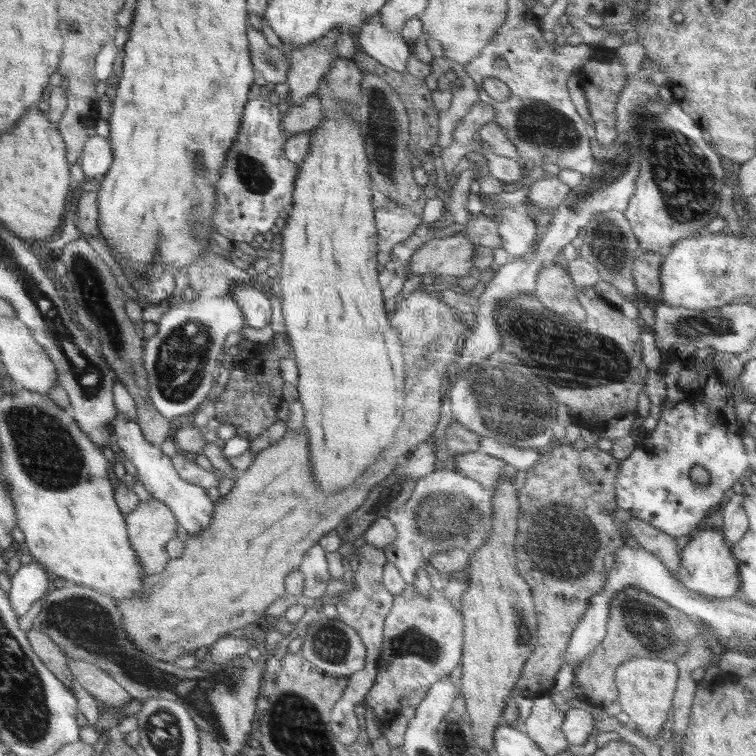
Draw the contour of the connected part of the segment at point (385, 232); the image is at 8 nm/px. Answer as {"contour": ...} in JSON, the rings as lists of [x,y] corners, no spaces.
{"contour":[[[392,202],[386,207],[378,207],[374,214],[379,252],[391,254],[396,244],[406,241],[418,225],[422,224],[422,214],[414,214]]]}

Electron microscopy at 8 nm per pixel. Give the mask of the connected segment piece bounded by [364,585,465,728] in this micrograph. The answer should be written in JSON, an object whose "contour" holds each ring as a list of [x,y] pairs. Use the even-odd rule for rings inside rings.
{"contour":[[[413,585],[393,598],[393,605],[388,611],[383,628],[383,646],[380,661],[385,670],[377,670],[375,683],[364,698],[365,706],[371,706],[378,728],[386,727],[396,716],[400,716],[401,707],[416,708],[426,697],[432,683],[450,677],[450,674],[461,660],[462,640],[464,640],[464,625],[461,611],[456,610],[444,595],[432,588],[428,596],[422,596]]]}

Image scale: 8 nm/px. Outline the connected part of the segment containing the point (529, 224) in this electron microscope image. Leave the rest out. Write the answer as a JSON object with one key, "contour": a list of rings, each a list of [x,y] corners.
{"contour":[[[500,208],[500,215],[496,216],[496,221],[501,248],[508,251],[511,259],[523,258],[537,248],[536,222],[520,208]]]}

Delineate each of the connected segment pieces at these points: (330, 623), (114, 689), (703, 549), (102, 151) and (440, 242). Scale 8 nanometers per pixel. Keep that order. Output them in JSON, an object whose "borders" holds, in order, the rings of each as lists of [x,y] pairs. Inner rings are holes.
{"borders":[[[[322,616],[316,618],[314,622],[307,624],[307,626],[302,648],[299,652],[304,659],[314,664],[316,668],[320,668],[326,674],[336,677],[348,677],[364,668],[366,647],[364,647],[358,633],[345,622],[340,619],[330,619]]],[[[68,657],[68,666],[78,684],[87,690],[101,707],[118,707],[133,699],[110,674],[94,664]]],[[[705,524],[692,533],[690,541],[680,553],[680,563],[678,581],[694,593],[708,598],[728,598],[734,597],[740,590],[739,564],[733,557],[731,548],[726,545],[726,540],[719,528],[709,528]]],[[[95,134],[85,142],[78,163],[84,171],[85,178],[92,180],[96,176],[103,177],[108,172],[113,158],[109,138]]],[[[464,232],[442,239],[430,239],[409,258],[411,275],[429,272],[436,275],[467,276],[473,273],[472,260],[476,245]]]]}

